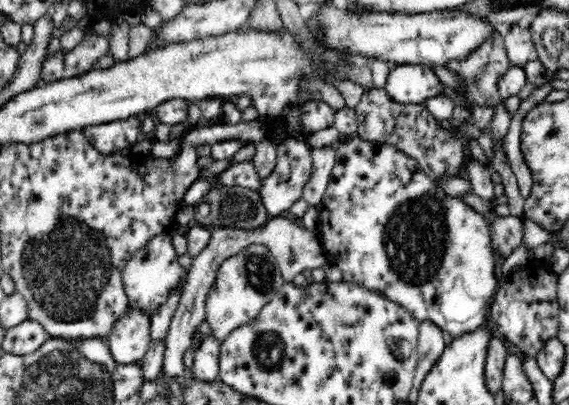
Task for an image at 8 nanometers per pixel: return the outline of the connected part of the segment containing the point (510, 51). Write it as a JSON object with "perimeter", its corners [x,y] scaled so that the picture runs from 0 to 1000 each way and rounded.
{"perimeter":[[[917,57],[902,59],[886,77],[888,116],[898,160],[921,165],[921,158],[940,141],[940,116],[933,74]]]}

